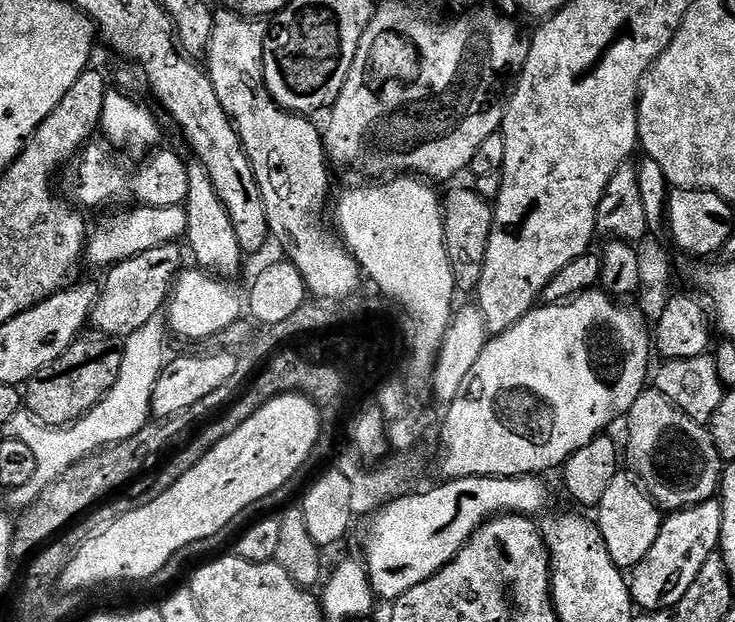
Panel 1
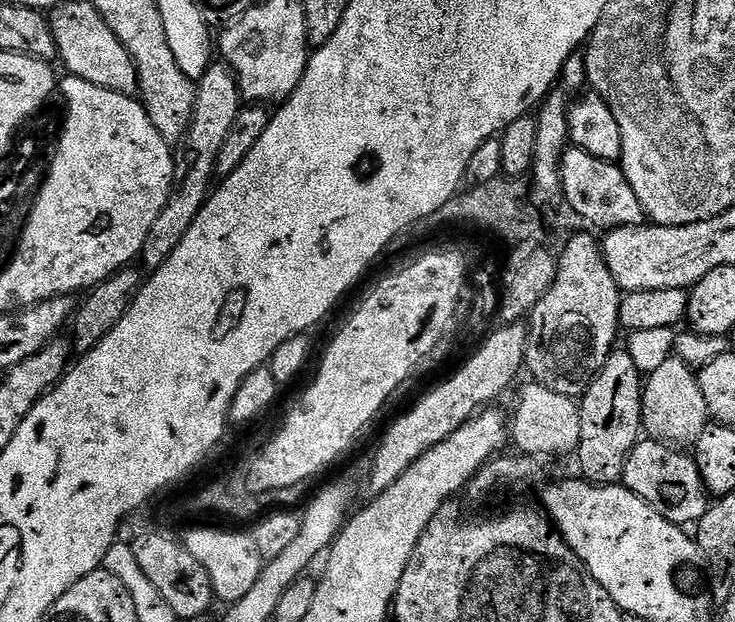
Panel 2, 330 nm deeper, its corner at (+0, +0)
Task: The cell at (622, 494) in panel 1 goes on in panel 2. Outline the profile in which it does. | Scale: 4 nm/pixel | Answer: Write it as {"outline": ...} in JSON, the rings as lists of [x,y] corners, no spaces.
{"outline":[[[641,439],[640,443],[632,447],[630,458],[626,458],[622,483],[625,488],[638,494],[642,502],[658,510],[658,514],[662,514],[662,518],[670,523],[695,526],[708,513],[710,493],[705,487],[703,475],[699,472],[695,459],[684,452],[687,451],[665,444],[662,440]]]}

